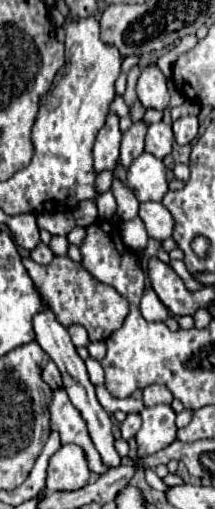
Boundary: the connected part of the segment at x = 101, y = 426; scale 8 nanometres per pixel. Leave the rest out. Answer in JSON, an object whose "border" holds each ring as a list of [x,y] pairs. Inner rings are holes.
{"border":[[[45,306],[45,310],[41,314],[37,314],[33,318],[33,330],[35,330],[35,336],[37,336],[37,344],[49,354],[49,358],[57,364],[61,376],[63,376],[63,390],[69,394],[69,400],[71,404],[79,410],[81,418],[85,420],[87,424],[87,430],[89,430],[89,436],[97,448],[97,452],[101,454],[101,460],[107,468],[117,468],[121,464],[121,456],[117,454],[115,450],[115,438],[113,438],[113,424],[111,424],[111,416],[101,408],[97,396],[95,396],[95,386],[91,384],[89,380],[89,374],[87,374],[87,368],[85,368],[85,362],[79,358],[71,338],[69,338],[69,332],[55,320],[53,312]]]}

